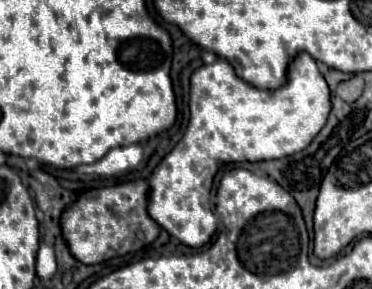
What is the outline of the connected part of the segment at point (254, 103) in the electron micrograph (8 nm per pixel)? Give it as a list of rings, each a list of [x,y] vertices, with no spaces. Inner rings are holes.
[[[306,52],[294,58],[288,82],[276,90],[260,90],[250,86],[236,76],[234,68],[226,60],[216,60],[214,64],[200,66],[190,78],[190,124],[186,134],[150,176],[148,214],[182,244],[192,248],[206,246],[218,228],[218,216],[210,206],[210,190],[220,164],[278,160],[302,152],[326,126],[330,108],[330,88],[320,74],[316,60]]]

